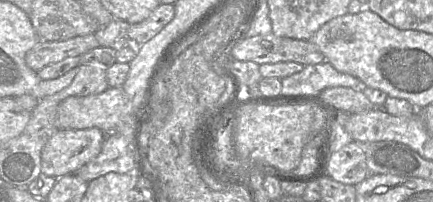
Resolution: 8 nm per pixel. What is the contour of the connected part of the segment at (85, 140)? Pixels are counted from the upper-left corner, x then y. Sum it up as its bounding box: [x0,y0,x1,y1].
[41,128,107,179]

